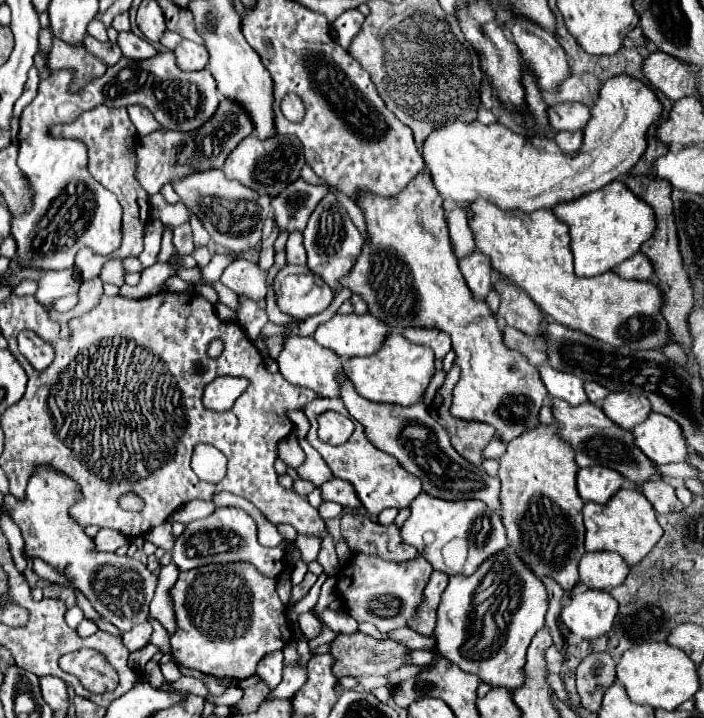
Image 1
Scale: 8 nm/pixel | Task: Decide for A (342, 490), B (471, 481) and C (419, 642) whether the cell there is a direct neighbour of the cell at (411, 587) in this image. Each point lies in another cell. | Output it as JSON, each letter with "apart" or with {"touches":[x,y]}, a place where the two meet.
{"A":"apart","B":"apart","C":{"touches":[397,628]}}

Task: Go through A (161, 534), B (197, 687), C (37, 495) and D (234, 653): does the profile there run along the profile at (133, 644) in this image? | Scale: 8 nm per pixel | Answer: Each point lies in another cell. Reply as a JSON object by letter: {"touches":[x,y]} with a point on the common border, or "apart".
{"A":"apart","B":"apart","C":{"touches":[136,624]},"D":"apart"}

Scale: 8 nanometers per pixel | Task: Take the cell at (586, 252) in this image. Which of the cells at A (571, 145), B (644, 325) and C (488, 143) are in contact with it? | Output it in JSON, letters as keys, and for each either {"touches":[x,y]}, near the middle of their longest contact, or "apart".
{"A":"apart","B":{"touches":[572,252]},"C":{"touches":[587,193]}}

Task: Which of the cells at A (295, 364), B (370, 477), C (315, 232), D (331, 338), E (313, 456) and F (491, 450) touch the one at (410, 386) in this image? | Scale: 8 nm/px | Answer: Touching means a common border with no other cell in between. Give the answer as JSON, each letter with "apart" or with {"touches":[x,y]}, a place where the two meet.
{"A":{"touches":[341,365]},"B":"apart","C":"apart","D":{"touches":[369,355]},"E":"apart","F":"apart"}

